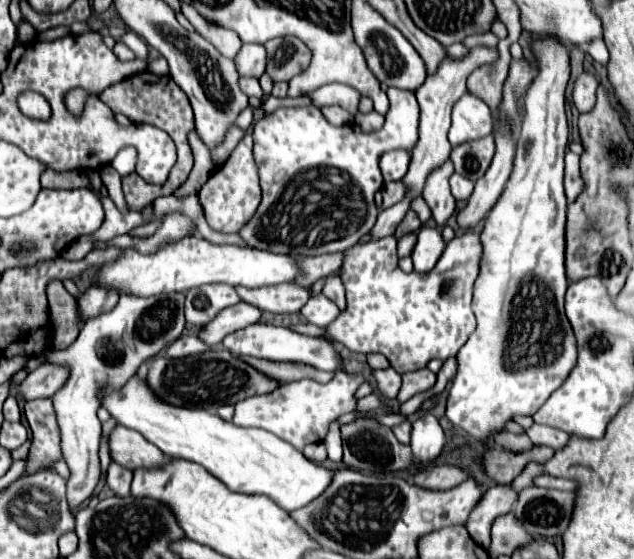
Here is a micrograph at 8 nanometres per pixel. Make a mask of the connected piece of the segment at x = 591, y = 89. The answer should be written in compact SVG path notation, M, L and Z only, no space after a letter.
M591 73L579 75L579 79L575 81L575 89L573 89L573 101L579 113L587 113L595 107L597 87L599 87L599 81Z

